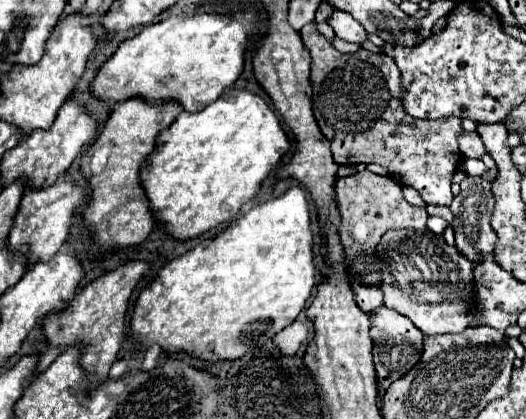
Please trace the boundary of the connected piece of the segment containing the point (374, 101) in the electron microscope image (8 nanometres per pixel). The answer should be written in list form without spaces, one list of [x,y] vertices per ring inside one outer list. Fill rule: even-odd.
[[[316,22],[306,24],[300,30],[302,42],[312,56],[312,106],[314,118],[322,134],[332,144],[332,156],[336,164],[380,164],[388,174],[402,186],[412,186],[420,192],[426,204],[450,206],[452,202],[452,176],[462,162],[462,152],[458,146],[458,136],[462,136],[462,118],[442,118],[442,120],[420,120],[402,108],[402,76],[394,60],[386,54],[372,54],[362,50],[360,54],[338,52],[316,28]]]

